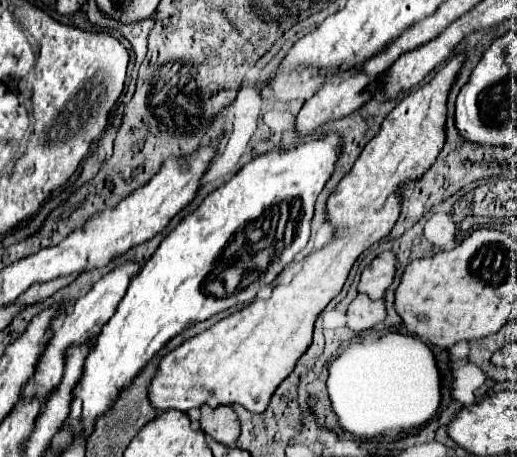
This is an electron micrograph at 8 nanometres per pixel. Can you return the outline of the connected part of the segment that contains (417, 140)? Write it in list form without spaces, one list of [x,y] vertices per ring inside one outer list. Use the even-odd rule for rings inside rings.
[[[454,56],[440,72],[436,72],[436,76],[428,84],[420,86],[418,90],[410,92],[404,100],[400,100],[398,106],[384,118],[380,132],[364,146],[360,158],[356,160],[352,170],[340,180],[340,184],[336,186],[336,190],[332,192],[326,204],[326,210],[328,210],[326,218],[336,226],[334,242],[330,242],[318,252],[312,252],[306,258],[300,272],[296,272],[288,284],[278,284],[272,290],[270,298],[254,300],[250,306],[216,322],[208,330],[186,340],[184,344],[180,344],[176,350],[172,350],[162,358],[158,374],[150,384],[150,402],[156,410],[178,408],[182,412],[188,412],[190,408],[200,408],[202,404],[220,406],[220,404],[234,404],[234,402],[242,404],[254,414],[260,414],[266,410],[270,396],[274,394],[278,384],[292,372],[296,360],[308,348],[318,314],[326,308],[326,304],[332,298],[340,294],[356,258],[364,250],[368,250],[374,242],[382,240],[396,224],[400,214],[400,200],[396,196],[396,186],[410,178],[420,178],[438,158],[444,146],[446,98],[462,62],[464,62],[464,56]]]

